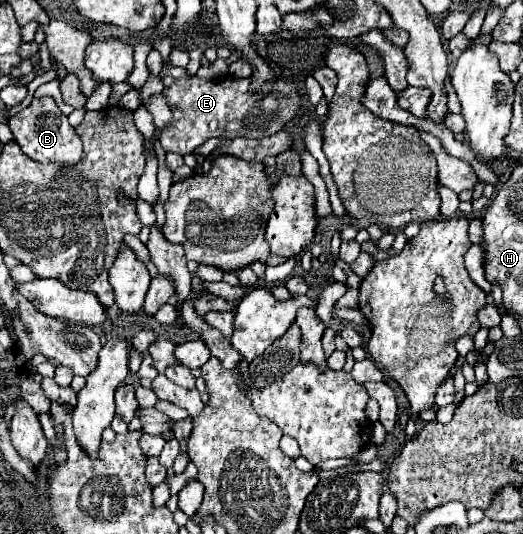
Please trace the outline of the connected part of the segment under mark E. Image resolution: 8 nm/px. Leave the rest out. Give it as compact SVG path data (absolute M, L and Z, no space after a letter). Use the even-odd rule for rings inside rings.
M192 77L188 81L178 79L166 87L164 95L168 97L168 103L174 111L174 121L160 135L162 149L178 155L188 155L212 137L262 139L280 131L296 113L300 113L302 103L296 85L278 79L274 85L266 85L262 91L252 93L248 83L250 79L234 77L222 77L214 81Z

